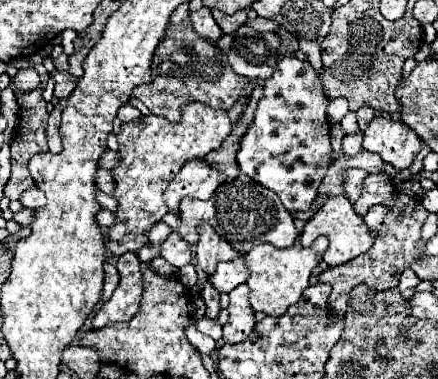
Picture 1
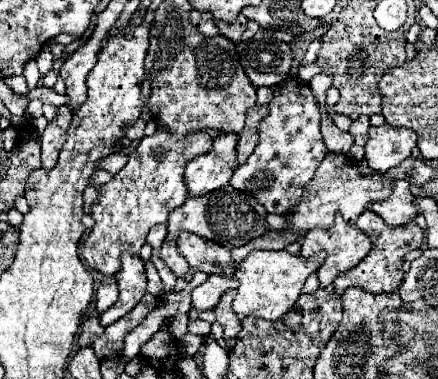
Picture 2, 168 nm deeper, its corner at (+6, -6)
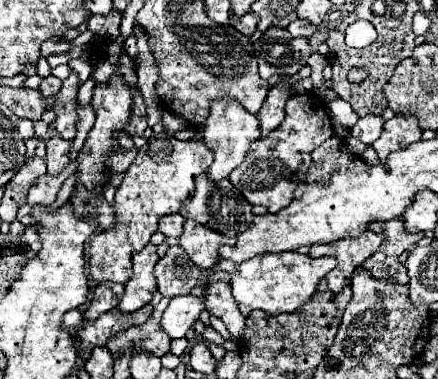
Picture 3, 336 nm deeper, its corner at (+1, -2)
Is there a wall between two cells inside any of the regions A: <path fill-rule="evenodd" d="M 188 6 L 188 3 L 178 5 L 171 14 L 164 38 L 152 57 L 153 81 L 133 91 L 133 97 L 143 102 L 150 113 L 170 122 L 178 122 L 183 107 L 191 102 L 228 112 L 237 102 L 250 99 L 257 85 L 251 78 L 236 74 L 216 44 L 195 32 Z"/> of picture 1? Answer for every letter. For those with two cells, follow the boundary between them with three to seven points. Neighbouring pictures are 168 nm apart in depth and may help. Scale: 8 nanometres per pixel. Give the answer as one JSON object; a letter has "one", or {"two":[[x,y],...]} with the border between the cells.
{"A":"one"}

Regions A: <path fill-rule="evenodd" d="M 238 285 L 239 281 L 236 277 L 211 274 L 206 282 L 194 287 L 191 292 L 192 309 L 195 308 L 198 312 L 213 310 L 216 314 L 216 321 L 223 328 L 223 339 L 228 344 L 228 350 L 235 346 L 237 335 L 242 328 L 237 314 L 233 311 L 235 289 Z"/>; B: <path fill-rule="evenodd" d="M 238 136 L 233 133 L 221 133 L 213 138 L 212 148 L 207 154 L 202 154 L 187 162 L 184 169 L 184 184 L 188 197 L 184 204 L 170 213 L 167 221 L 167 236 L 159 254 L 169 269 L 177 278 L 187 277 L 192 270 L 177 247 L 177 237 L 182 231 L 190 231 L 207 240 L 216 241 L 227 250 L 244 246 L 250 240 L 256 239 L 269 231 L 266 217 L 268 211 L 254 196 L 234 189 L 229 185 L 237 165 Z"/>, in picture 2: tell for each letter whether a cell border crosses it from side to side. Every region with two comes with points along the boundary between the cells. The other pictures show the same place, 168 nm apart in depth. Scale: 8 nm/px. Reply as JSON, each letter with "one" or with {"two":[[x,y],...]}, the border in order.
{"A":{"two":[[234,289],[228,289],[219,298],[213,309]]},"B":{"two":[[228,185],[216,188],[198,197],[192,195],[188,197]]}}

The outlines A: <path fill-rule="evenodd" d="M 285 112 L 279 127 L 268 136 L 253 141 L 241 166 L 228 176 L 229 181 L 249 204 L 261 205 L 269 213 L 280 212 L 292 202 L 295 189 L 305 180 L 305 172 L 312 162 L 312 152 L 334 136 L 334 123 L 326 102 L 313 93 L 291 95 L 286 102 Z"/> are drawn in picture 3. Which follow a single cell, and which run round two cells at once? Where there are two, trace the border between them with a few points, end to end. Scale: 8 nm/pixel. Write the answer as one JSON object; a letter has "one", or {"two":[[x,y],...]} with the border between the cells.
{"A":"one"}

